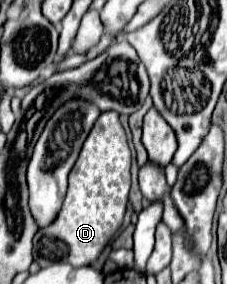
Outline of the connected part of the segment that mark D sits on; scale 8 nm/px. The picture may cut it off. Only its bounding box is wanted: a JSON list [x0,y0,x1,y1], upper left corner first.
[34,112,132,268]

